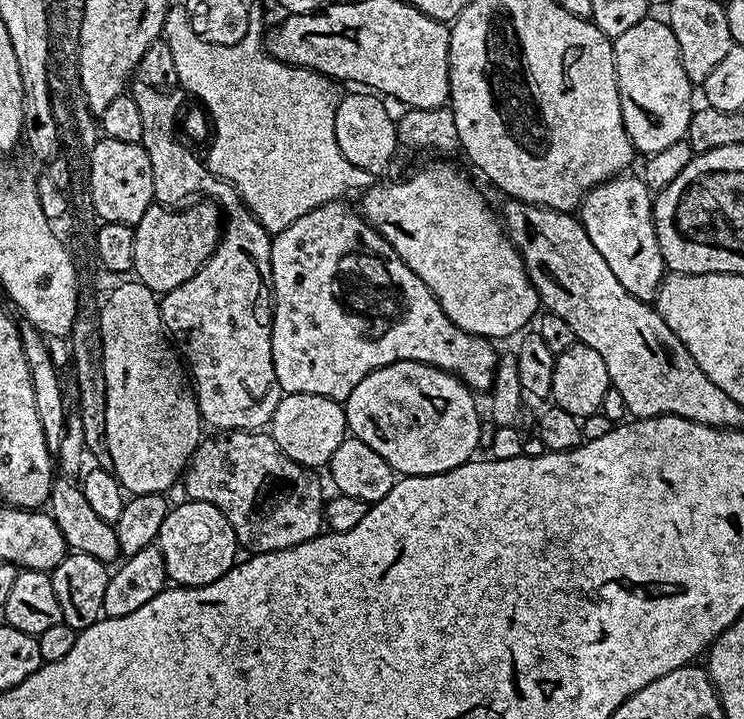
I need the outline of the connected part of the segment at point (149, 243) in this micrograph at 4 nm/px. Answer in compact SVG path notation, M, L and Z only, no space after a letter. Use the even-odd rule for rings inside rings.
M208 198L189 203L179 210L154 202L134 227L132 272L135 279L154 293L163 294L182 286L182 282L190 282L190 278L194 278L212 257L220 241L222 213L219 204Z

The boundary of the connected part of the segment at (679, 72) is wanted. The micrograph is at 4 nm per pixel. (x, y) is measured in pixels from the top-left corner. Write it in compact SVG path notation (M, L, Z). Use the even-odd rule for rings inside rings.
M652 19L630 26L626 34L614 40L622 118L633 149L643 154L666 150L666 146L685 139L694 111L694 86L686 78L686 70L682 70L678 42L663 19Z

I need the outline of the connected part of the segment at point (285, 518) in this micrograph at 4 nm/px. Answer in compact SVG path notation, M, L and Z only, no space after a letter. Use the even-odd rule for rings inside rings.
M253 430L251 432L217 431L216 436L201 439L200 444L187 463L183 477L184 496L189 500L201 500L218 506L226 514L236 535L236 543L241 549L249 548L249 553L277 552L290 546L312 540L321 535L324 523L326 495L315 471L294 462L274 442L271 431Z

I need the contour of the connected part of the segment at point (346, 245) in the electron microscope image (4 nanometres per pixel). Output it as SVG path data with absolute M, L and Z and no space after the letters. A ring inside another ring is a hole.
M340 198L329 199L327 204L310 210L310 214L302 214L302 218L298 218L298 222L286 226L286 230L272 236L272 253L270 254L272 295L274 297L272 357L274 358L274 374L280 383L281 393L314 394L343 402L354 390L354 386L358 386L358 382L362 382L362 378L366 378L374 370L386 367L387 364L403 360L422 362L440 368L443 372L450 372L453 376L459 376L473 393L481 394L480 392L486 391L487 388L489 391L497 380L498 351L496 352L495 346L492 345L495 343L491 339L475 336L459 328L442 310L442 306L436 301L436 296L428 289L426 282L422 282L422 278L418 278L418 274L414 274L414 270L410 270L410 266L406 266L406 262L402 262L400 255L390 246L390 242L386 242L386 238L382 238L382 234L376 231L357 209L355 212L350 205L343 204L342 201L343 199Z

